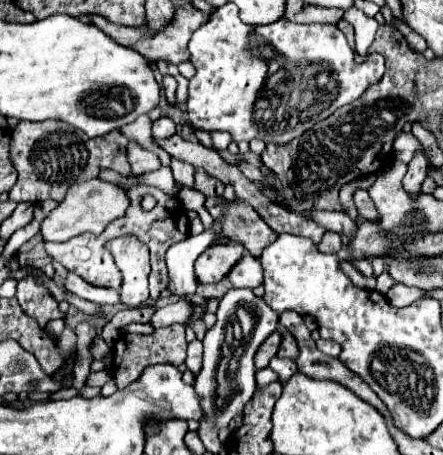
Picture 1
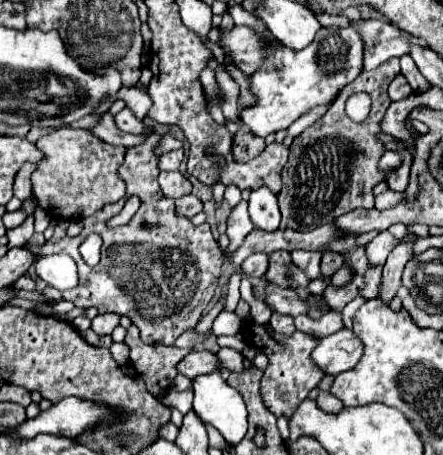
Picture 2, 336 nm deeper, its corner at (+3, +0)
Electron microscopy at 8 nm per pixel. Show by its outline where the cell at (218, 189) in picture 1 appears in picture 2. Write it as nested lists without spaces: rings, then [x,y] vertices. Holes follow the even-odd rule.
[[[160,172],[158,182],[160,182],[164,196],[174,198],[174,200],[192,192],[192,184],[180,172]]]

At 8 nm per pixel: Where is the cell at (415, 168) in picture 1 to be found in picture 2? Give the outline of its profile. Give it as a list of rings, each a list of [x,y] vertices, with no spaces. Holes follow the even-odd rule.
[[[406,234],[404,242],[400,246],[396,246],[392,250],[392,254],[388,256],[386,264],[384,264],[384,272],[382,272],[382,292],[380,292],[380,300],[382,304],[390,304],[392,298],[396,296],[398,288],[402,286],[402,270],[406,266],[406,262],[412,256],[412,244],[414,244],[414,236]]]

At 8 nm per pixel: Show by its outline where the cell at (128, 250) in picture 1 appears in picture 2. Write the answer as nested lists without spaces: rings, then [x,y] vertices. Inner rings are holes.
[[[98,314],[92,320],[92,330],[98,336],[106,336],[106,334],[112,334],[112,330],[118,326],[118,322],[120,322],[118,314]]]

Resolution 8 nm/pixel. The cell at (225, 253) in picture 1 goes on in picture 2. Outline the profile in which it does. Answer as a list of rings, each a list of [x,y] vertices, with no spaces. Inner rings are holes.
[[[262,252],[248,256],[248,258],[244,260],[244,264],[242,264],[242,272],[244,272],[246,276],[252,276],[252,278],[264,276],[266,270],[268,270],[268,254],[262,254]]]

